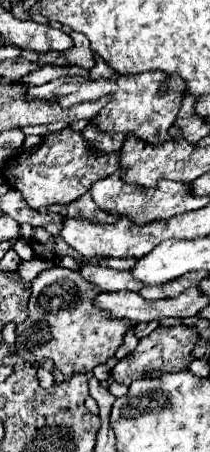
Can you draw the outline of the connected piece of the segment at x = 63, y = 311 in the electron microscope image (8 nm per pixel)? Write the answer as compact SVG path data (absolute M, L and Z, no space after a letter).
M54 266L50 270L44 270L32 280L32 296L28 300L28 318L16 328L18 334L18 354L28 360L34 366L40 366L44 358L52 360L54 366L64 374L64 378L70 378L70 374L80 372L86 374L94 370L98 364L104 364L108 358L112 358L118 350L118 346L124 342L124 334L136 326L136 322L130 320L114 320L106 310L100 310L94 306L94 298L98 294L98 286L84 280L78 270L68 270L62 266Z

